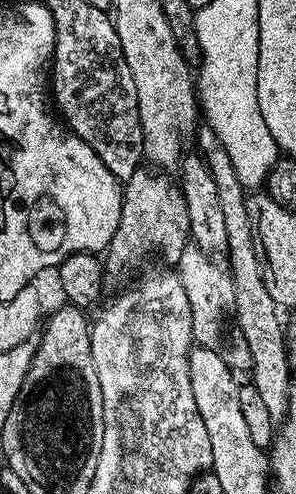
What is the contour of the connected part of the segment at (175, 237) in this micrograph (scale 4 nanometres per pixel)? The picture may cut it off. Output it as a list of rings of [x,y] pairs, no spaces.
[[[138,169],[123,184],[122,217],[118,229],[113,231],[112,240],[107,245],[106,271],[109,276],[135,265],[139,259],[161,251],[169,261],[180,258],[182,249],[189,242],[186,201],[179,186],[167,179],[167,174],[156,169]]]

